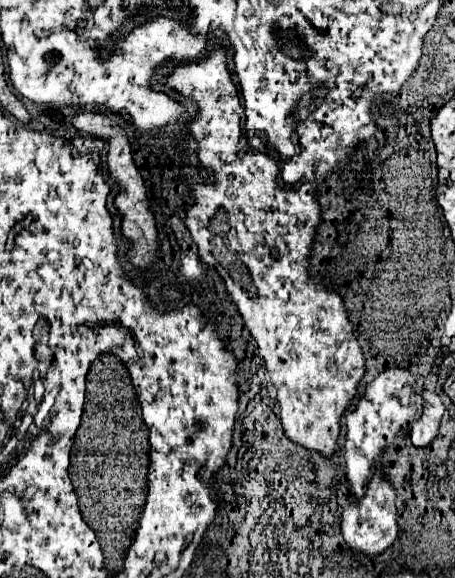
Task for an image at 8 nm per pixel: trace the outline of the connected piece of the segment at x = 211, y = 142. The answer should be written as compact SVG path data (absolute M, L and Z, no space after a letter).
M216 48L214 54L210 54L204 62L176 68L166 78L166 84L176 92L194 98L196 106L200 108L198 116L190 122L188 132L198 142L198 162L214 172L218 186L214 196L206 196L206 200L200 198L194 208L188 210L186 226L192 234L192 240L198 244L200 258L202 262L214 266L224 278L226 288L246 322L246 328L258 344L260 356L266 360L266 368L278 392L276 398L280 404L280 420L286 436L308 450L318 450L324 456L332 456L336 450L340 416L356 394L356 386L366 368L342 298L328 290L318 290L316 284L310 282L306 254L320 222L316 183L312 180L300 184L299 188L280 188L276 182L280 174L278 164L262 152L244 150L238 92L226 68L226 54L222 48Z

